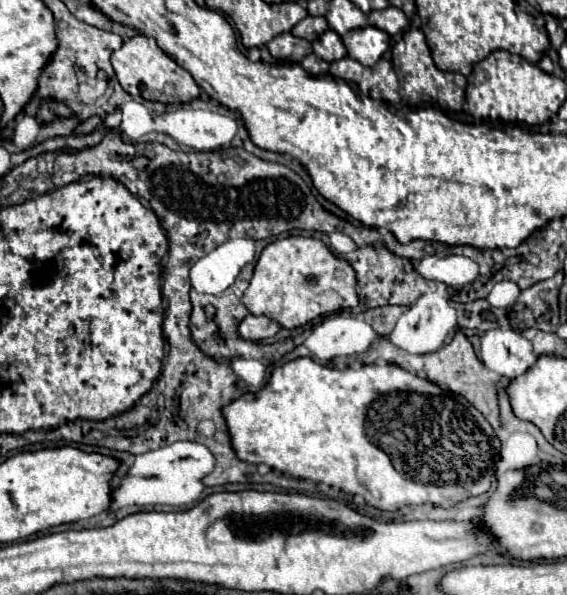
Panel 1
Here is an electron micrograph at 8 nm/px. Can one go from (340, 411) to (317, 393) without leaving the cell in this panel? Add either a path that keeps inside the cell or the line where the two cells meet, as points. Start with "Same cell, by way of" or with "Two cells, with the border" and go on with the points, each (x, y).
Same cell, by way of (325, 407)

